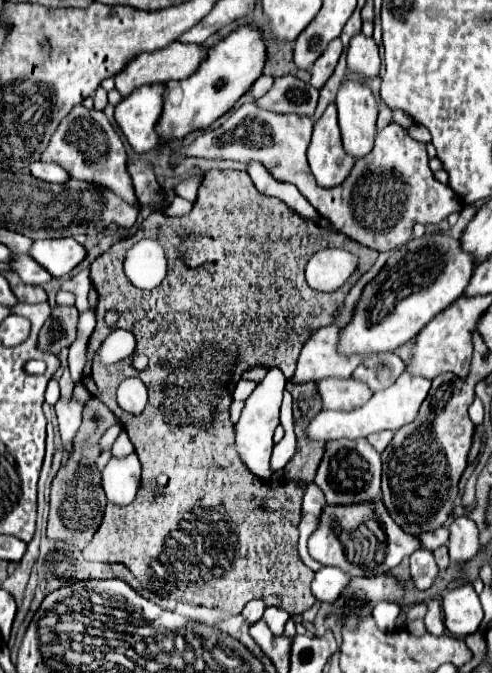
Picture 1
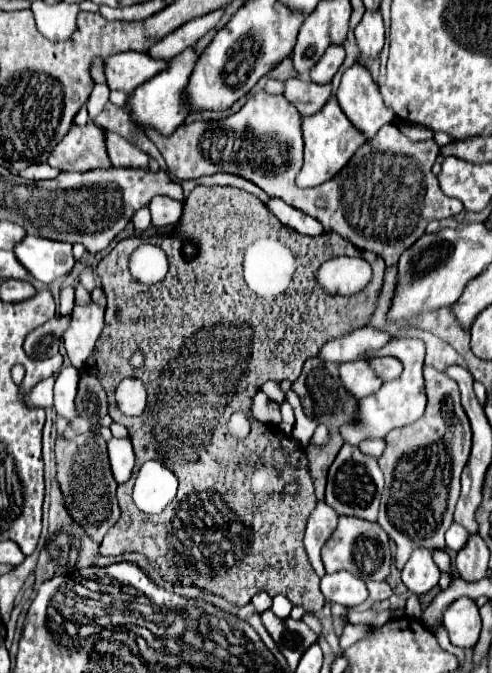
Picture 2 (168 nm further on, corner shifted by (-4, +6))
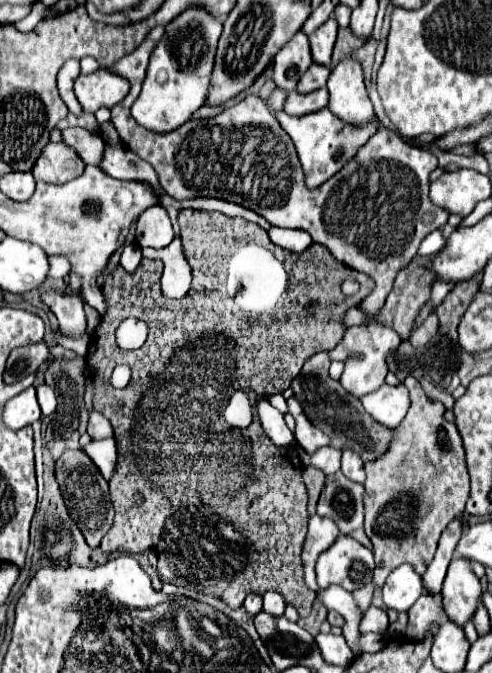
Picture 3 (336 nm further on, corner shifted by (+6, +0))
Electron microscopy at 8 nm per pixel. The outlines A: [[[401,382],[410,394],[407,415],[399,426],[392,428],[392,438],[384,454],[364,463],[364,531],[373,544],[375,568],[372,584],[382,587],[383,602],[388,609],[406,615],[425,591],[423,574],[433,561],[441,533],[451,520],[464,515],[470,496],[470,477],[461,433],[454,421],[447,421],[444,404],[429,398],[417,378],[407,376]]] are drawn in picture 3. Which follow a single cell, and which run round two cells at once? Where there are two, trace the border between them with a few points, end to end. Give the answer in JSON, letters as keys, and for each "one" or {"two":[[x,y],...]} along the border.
{"A":{"two":[[422,575],[410,563],[403,562],[386,577],[382,587]]}}

